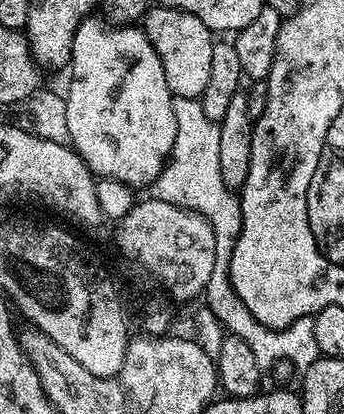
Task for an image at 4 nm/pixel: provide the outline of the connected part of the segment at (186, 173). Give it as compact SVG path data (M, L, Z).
M175 98L174 112L174 144L162 165L161 173L154 178L148 191L153 198L168 201L168 205L200 213L208 225L212 225L212 234L216 236L216 265L212 265L212 277L208 277L204 292L205 306L221 321L227 332L239 335L263 364L270 365L279 360L287 360L294 365L311 362L316 351L312 346L312 327L307 320L297 319L283 331L274 331L258 323L256 317L252 317L252 313L248 313L248 309L236 297L230 284L230 262L232 249L242 228L242 205L239 196L228 185L224 185L224 177L220 177L220 129L217 123L205 115L198 99Z

